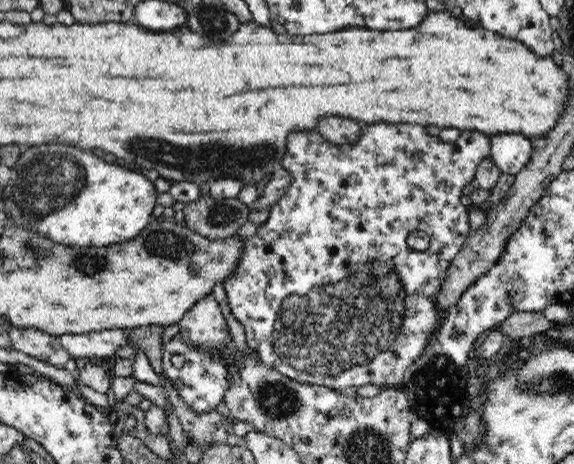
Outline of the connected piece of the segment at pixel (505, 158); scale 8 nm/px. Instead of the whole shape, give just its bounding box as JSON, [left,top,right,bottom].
[490,133,531,175]

